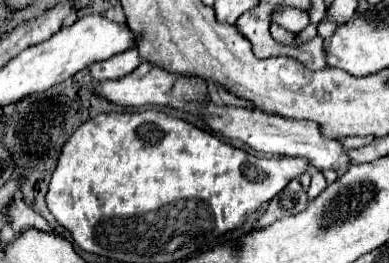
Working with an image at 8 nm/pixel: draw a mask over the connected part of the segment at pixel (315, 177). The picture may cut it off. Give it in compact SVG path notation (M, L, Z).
M314 172L314 174L312 174L312 184L310 184L310 188L308 188L308 200L314 200L324 188L326 188L324 176L322 176L320 172Z

